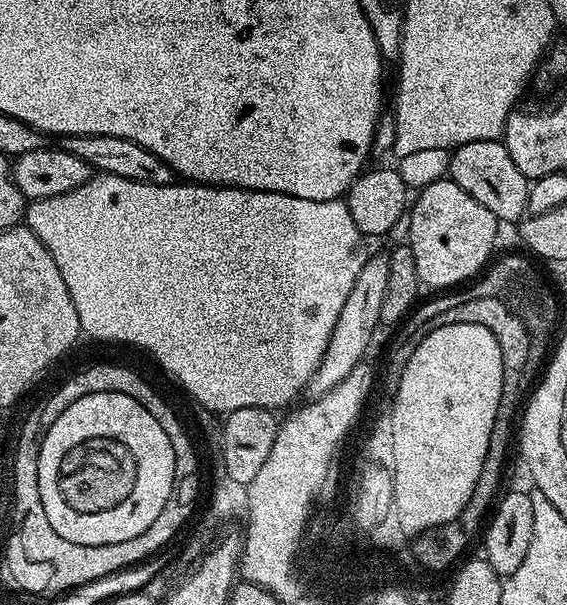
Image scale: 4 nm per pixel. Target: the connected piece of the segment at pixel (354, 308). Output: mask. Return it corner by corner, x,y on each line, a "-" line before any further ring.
371,254
360,269
360,277
356,277
356,285
352,285
352,293
348,293
344,309
340,309
340,317
328,341
322,364
318,366
305,389
307,396
317,397
336,389
336,385
340,385
340,381
344,381
344,377
348,377
348,373
352,373
352,369
356,369
356,365
367,358
366,350
374,339
374,330
382,323
380,309
384,306
384,292
388,289
389,260
389,254

